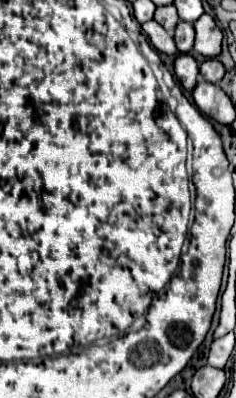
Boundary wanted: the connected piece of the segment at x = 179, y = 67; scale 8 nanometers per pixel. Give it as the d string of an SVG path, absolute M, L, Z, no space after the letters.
M178 55L174 61L174 73L180 85L186 93L192 93L192 89L198 83L198 63L192 55Z

